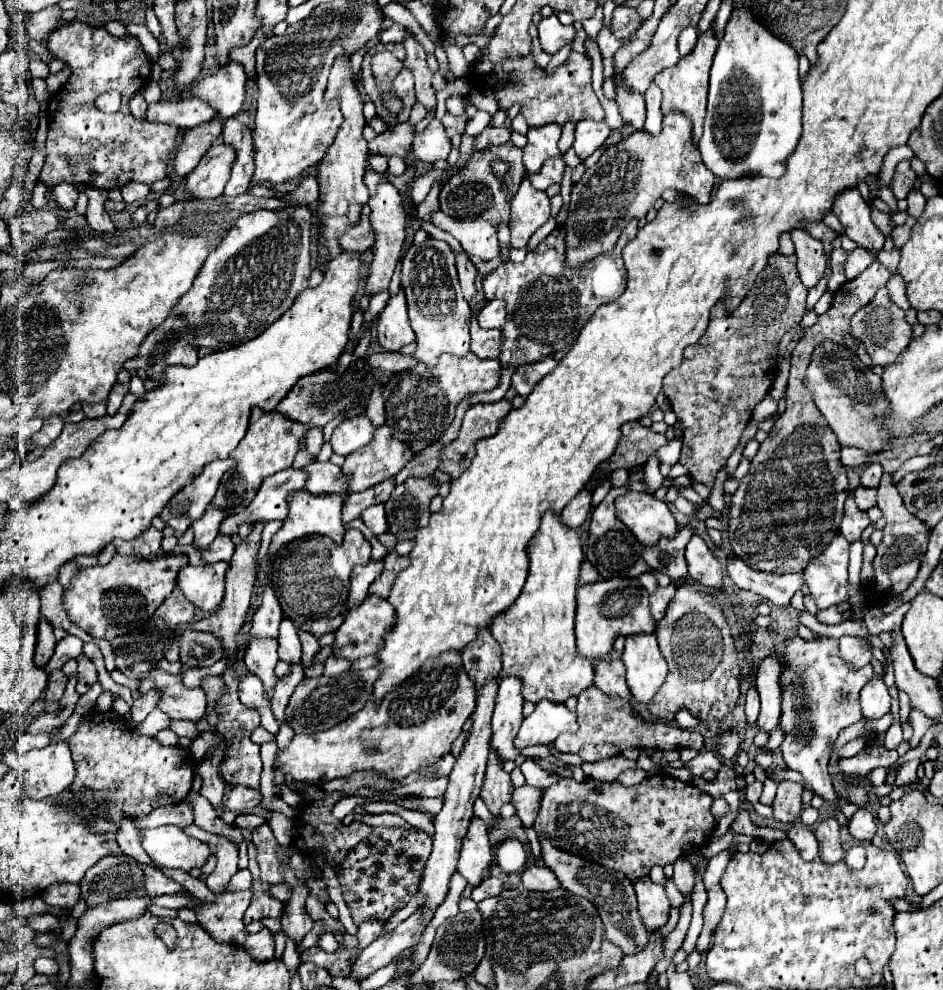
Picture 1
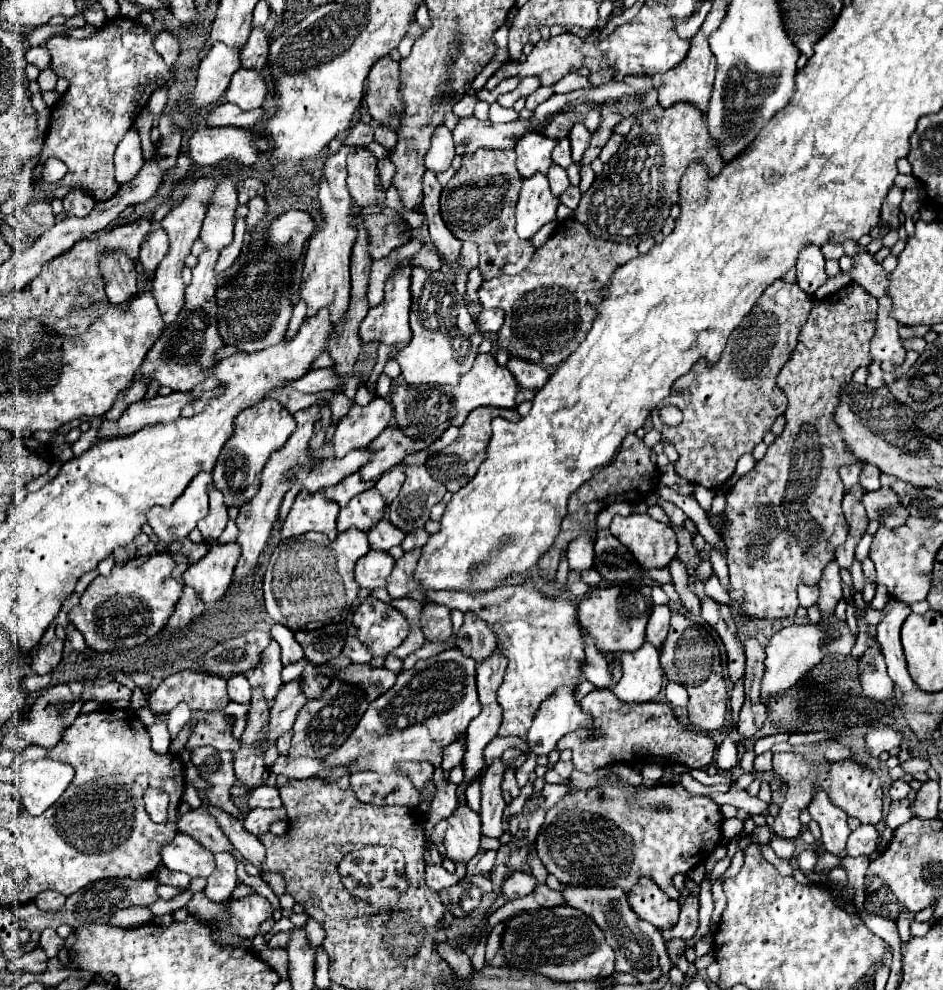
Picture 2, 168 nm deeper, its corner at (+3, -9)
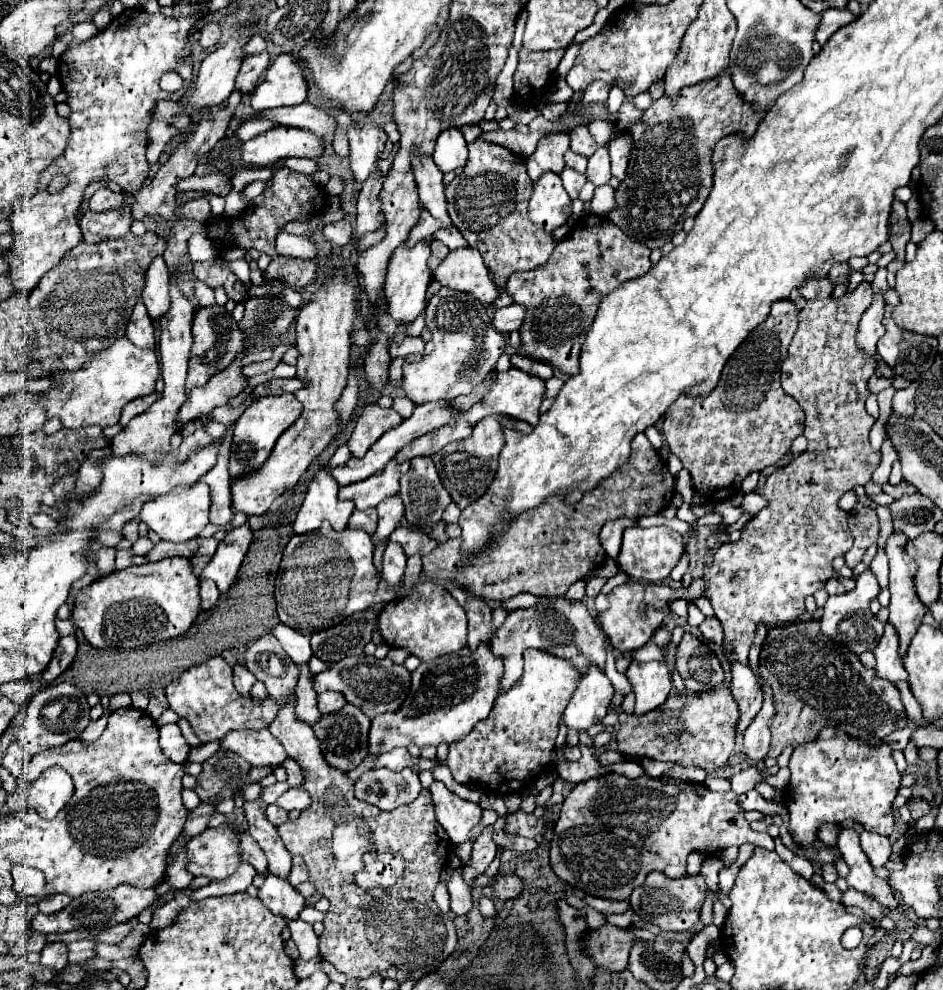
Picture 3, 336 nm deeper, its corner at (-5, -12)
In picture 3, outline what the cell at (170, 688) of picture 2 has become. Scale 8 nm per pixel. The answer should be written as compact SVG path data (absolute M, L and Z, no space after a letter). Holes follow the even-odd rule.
M220 656L186 670L174 682L170 682L164 692L170 708L190 722L194 734L202 742L222 740L232 730L264 730L270 726L270 722L274 722L274 714L278 714L278 704L272 698L256 700L250 694L238 694L232 684L232 668Z

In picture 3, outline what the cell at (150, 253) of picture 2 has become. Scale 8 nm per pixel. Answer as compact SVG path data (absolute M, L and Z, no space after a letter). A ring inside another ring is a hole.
M160 256L150 264L146 272L146 286L142 290L142 302L152 320L158 320L162 318L162 314L166 314L170 306L168 288L170 288L170 274L164 264L164 258Z

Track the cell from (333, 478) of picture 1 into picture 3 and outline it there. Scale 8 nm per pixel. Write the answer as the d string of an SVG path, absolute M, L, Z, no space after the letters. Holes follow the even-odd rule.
M390 460L386 468L362 482L354 482L350 486L340 488L342 500L352 500L358 510L376 508L382 500L398 494L398 480L406 474L410 462L394 462Z

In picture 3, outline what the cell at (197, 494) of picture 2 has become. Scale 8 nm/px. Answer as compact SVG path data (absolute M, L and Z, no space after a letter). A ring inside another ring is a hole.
M196 482L194 486L176 486L170 494L162 494L162 498L154 498L144 504L144 512L140 512L140 520L148 528L152 528L162 540L168 542L188 542L196 538L204 526L208 524L210 512L210 490L204 482Z

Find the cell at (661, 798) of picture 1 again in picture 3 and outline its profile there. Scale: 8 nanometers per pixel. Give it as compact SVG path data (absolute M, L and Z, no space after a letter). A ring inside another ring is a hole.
M606 774L602 778L576 784L574 790L562 802L558 822L554 826L554 840L552 840L552 848L550 848L550 864L552 864L552 870L556 872L556 876L560 880L564 880L566 884L570 884L576 892L584 892L584 894L592 894L592 896L598 896L598 898L608 898L608 900L626 900L626 898L630 898L632 890L636 886L640 886L644 882L646 874L650 874L652 870L660 870L660 872L668 874L670 878L680 878L680 876L686 874L686 858L688 858L690 852L716 854L716 852L720 852L720 850L724 850L728 846L742 846L746 842L752 842L752 844L762 846L766 850L774 850L774 840L768 834L758 834L758 832L754 832L750 828L750 824L744 818L744 810L738 806L738 796L732 790L730 792L712 792L704 784L696 784L696 782L670 780L668 784L664 784L662 780L654 780L654 778L648 778L648 776L626 778L626 776L620 776L620 774Z

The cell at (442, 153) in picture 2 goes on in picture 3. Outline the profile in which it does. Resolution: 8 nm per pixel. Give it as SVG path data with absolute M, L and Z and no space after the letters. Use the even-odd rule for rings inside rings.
M460 128L444 130L438 136L432 158L442 172L454 172L456 168L462 168L466 164L468 148L464 146L464 136Z

